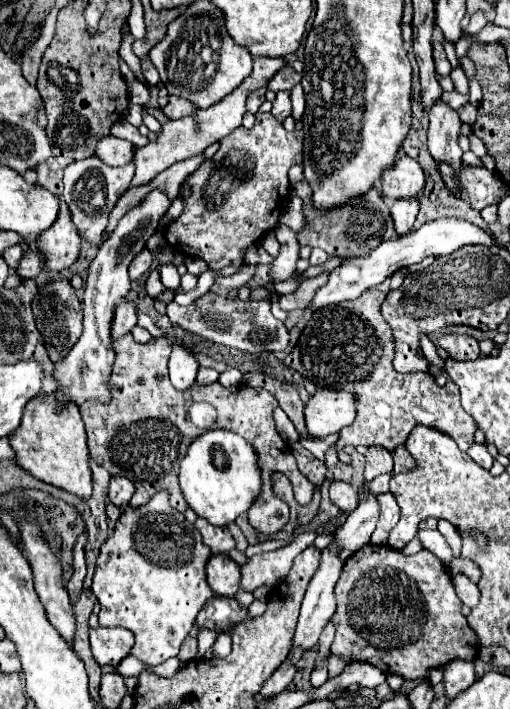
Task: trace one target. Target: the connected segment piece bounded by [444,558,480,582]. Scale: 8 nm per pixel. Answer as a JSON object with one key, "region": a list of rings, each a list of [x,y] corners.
{"region":[[[454,558],[452,562],[448,562],[448,564],[444,564],[444,566],[448,568],[448,574],[450,574],[450,576],[456,576],[456,572],[462,572],[462,574],[466,574],[472,582],[478,582],[478,578],[480,578],[478,566],[476,566],[474,562],[470,562],[470,560]]]}

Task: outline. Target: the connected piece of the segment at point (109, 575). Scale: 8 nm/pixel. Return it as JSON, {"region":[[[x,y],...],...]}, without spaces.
{"region":[[[156,492],[148,504],[134,508],[126,506],[118,518],[114,532],[100,546],[92,592],[100,602],[100,626],[122,626],[134,632],[136,644],[132,654],[146,664],[162,664],[178,656],[180,644],[188,636],[200,608],[214,596],[208,588],[204,566],[212,556],[210,548],[202,542],[200,532],[170,504],[170,492]]]}

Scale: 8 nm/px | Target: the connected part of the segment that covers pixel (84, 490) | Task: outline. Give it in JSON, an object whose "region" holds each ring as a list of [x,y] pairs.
{"region":[[[40,396],[30,400],[24,410],[20,428],[10,438],[10,446],[20,466],[38,480],[44,480],[46,484],[62,488],[84,500],[88,494],[92,494],[92,472],[88,464],[90,456],[86,446],[86,430],[76,404],[72,404],[66,412],[58,414],[54,410],[54,396]]]}

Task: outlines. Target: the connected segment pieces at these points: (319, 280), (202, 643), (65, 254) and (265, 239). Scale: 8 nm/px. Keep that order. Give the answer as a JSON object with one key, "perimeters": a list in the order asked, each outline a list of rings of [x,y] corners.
{"perimeters":[[[[320,274],[316,278],[308,278],[304,284],[300,284],[300,288],[294,294],[280,296],[280,300],[278,300],[280,308],[284,308],[284,310],[296,310],[296,308],[304,310],[312,302],[316,290],[320,286],[324,286],[326,282],[328,282],[328,274]]],[[[200,630],[200,634],[198,634],[198,654],[196,654],[196,658],[204,658],[204,660],[210,660],[210,658],[214,658],[214,650],[212,650],[212,646],[214,646],[214,642],[216,642],[216,632],[212,632],[212,630]]],[[[60,200],[60,212],[56,222],[52,224],[52,228],[40,234],[40,240],[36,240],[36,250],[40,252],[40,256],[44,256],[46,270],[60,272],[76,262],[80,244],[82,238],[78,236],[78,230],[70,220],[68,206]]],[[[266,232],[266,234],[262,236],[262,240],[260,240],[260,246],[262,246],[268,254],[272,254],[272,256],[276,256],[276,254],[280,252],[280,244],[278,244],[274,232]]]]}

